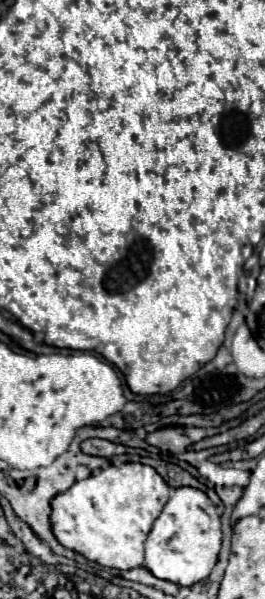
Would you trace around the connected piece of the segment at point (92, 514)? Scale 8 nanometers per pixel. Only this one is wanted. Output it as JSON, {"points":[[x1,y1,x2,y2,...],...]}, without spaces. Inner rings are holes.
{"points":[[132,462,108,466,84,480,76,480,72,488,52,498,52,532,64,548,100,566,132,570,144,564,144,540,168,498,170,486,152,466]]}

